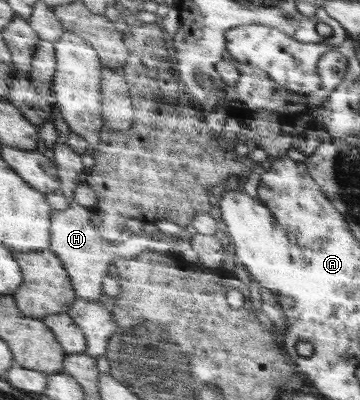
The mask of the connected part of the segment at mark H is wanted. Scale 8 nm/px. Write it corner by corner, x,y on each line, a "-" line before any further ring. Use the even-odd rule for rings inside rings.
72,201
66,210
50,213
52,236
48,249
52,250
62,261
66,261
66,269
70,269
70,277
74,277
74,289
78,289
77,297
88,301
98,301
102,295
102,279
108,275
108,267
120,259
130,259
146,250
152,237
126,237
118,243
110,243
98,235
98,229
90,223
92,213

